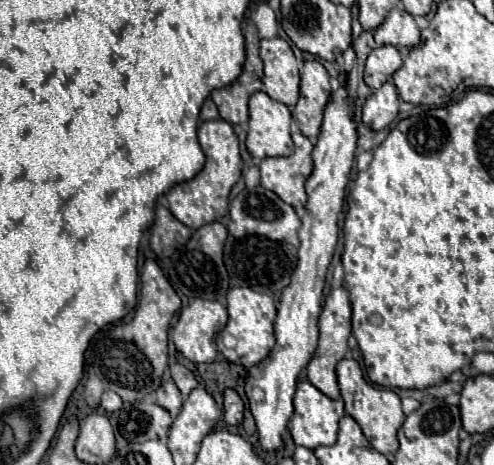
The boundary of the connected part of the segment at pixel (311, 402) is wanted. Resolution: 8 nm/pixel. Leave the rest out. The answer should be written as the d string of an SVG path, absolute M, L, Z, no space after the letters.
M300 381L294 397L294 415L290 419L294 443L306 449L334 445L342 415L344 403L340 399L328 399L312 383Z

